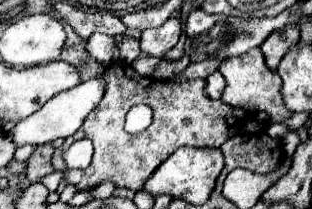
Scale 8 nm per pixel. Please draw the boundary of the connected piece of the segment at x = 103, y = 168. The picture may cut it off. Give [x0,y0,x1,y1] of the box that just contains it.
[52,24,240,190]

